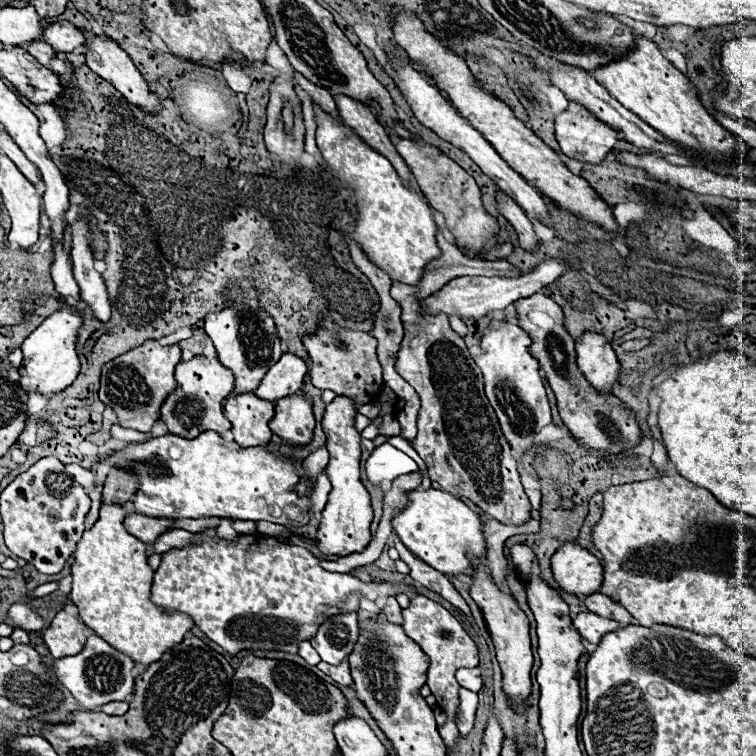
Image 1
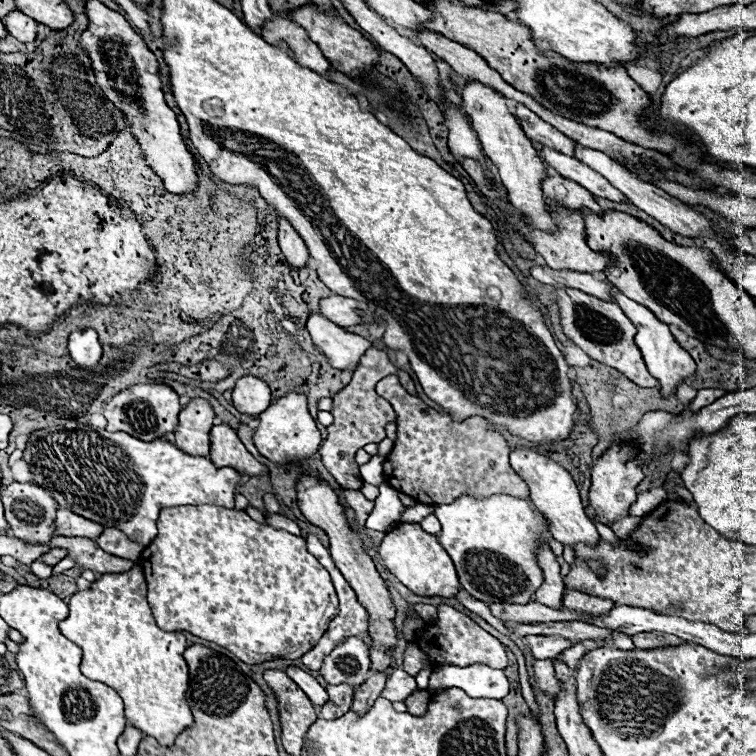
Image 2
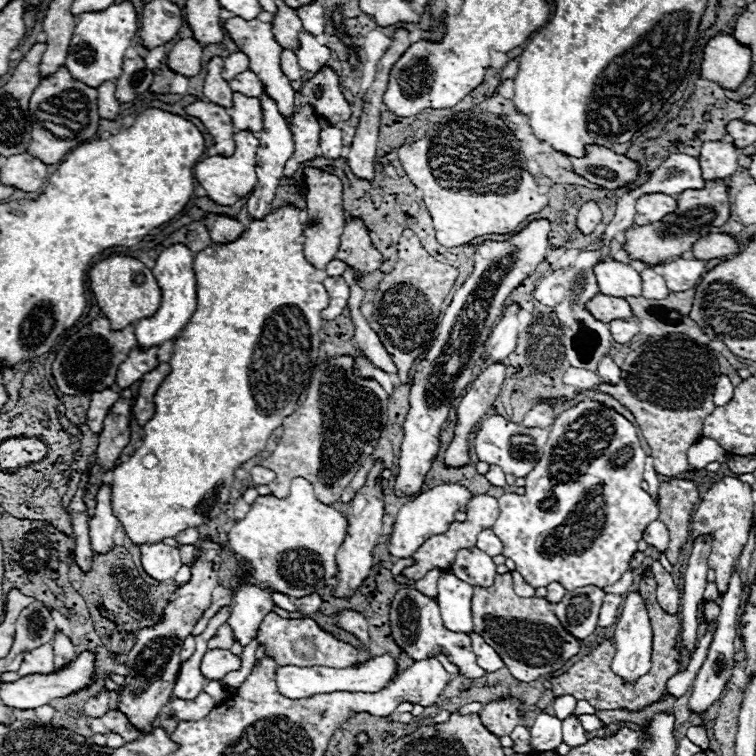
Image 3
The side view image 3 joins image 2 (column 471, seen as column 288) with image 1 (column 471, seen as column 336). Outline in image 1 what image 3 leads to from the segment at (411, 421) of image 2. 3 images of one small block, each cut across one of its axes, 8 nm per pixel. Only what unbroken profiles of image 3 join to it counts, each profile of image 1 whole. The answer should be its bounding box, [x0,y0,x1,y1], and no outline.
[390,216,530,524]

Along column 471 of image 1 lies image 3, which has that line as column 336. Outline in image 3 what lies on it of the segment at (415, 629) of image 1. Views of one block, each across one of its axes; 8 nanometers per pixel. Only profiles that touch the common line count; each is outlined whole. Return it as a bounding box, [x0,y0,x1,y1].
[258,612,374,668]

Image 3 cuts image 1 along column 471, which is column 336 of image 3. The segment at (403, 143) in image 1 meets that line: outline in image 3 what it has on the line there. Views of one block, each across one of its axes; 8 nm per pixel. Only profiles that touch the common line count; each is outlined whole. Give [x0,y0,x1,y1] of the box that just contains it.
[304,166,346,268]

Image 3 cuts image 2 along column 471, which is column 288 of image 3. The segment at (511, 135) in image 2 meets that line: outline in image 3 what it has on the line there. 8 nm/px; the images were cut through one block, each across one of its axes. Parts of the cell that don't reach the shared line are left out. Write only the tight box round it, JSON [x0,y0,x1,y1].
[224,16,294,118]

